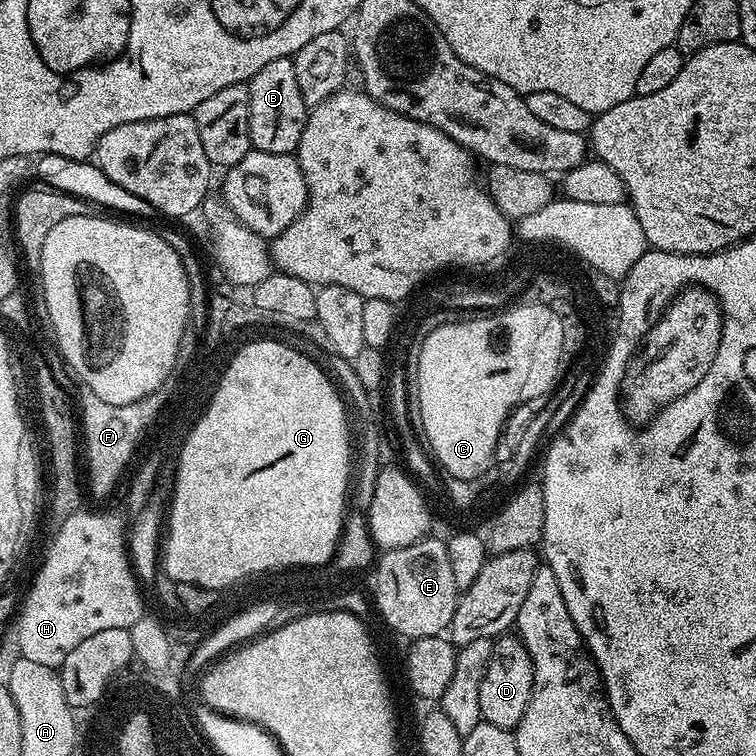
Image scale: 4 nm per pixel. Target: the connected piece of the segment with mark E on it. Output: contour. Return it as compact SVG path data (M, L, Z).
M429 534L410 546L389 548L375 561L376 572L376 608L380 616L400 636L408 636L409 641L427 636L438 636L449 631L458 599L458 589L450 567L450 554L443 539L435 540Z

